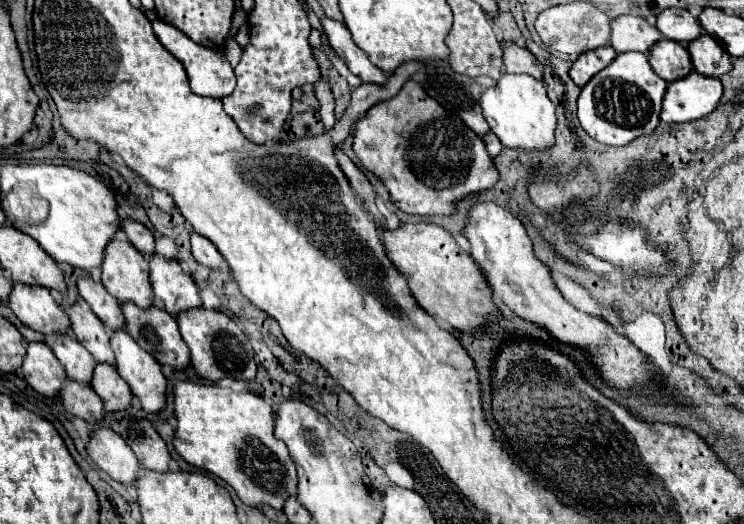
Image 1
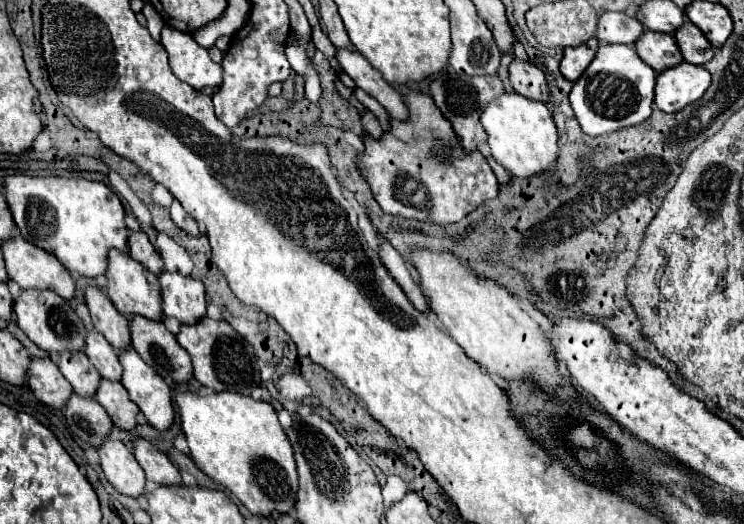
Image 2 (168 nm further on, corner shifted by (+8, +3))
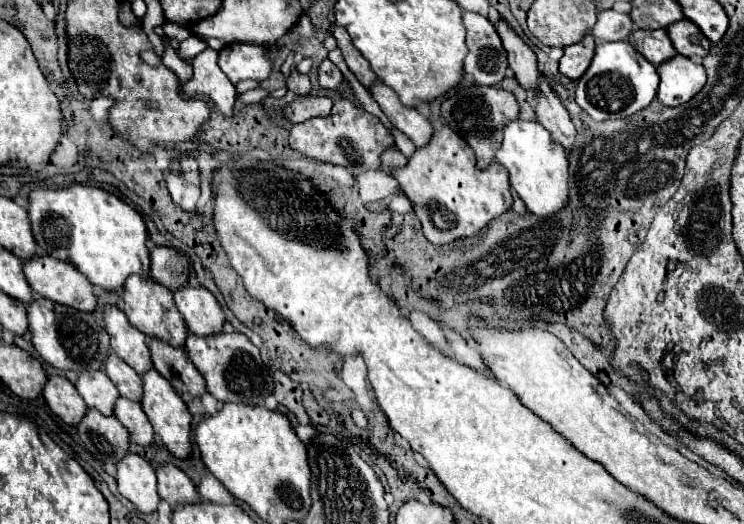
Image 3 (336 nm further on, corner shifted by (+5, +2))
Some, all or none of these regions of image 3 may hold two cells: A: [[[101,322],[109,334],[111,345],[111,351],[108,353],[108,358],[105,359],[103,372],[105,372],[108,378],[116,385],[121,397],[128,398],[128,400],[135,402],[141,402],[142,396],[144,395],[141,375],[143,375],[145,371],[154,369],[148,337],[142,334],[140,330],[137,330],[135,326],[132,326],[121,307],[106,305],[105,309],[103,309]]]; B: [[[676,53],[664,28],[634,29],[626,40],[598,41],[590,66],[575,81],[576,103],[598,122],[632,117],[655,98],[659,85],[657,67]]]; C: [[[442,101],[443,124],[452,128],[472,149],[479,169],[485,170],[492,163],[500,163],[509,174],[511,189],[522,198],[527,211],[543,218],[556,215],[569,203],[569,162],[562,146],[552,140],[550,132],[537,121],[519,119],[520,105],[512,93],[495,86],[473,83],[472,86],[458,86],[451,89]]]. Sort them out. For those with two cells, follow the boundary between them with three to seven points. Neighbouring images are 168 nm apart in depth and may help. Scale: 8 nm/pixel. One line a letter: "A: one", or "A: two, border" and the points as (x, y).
A: two, border (111, 351), (117, 354), (140, 375)
B: two, border (627, 38), (637, 51), (657, 66)
C: two, border (518, 119), (510, 121), (502, 130), (502, 139), (494, 157), (497, 162)

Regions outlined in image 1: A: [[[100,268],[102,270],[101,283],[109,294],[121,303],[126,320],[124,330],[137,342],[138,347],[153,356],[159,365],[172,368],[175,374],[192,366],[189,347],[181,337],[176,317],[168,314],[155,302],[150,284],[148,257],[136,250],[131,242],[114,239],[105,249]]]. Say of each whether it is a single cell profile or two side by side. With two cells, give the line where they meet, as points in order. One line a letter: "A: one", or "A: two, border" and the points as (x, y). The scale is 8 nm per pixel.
A: two, border (155, 304), (142, 308), (127, 301), (122, 305)

